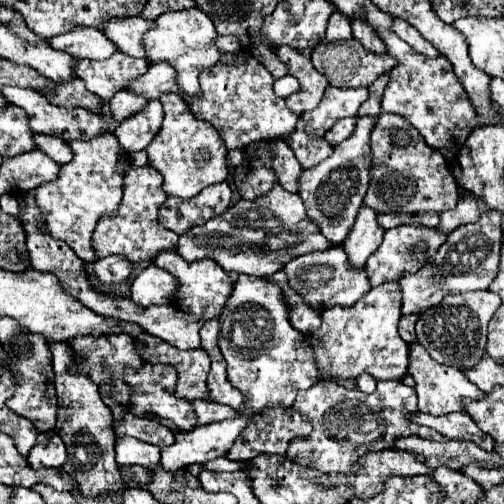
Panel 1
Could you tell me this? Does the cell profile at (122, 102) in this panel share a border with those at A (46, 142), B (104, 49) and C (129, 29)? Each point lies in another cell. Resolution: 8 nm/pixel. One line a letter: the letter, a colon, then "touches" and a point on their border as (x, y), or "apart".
A: apart
B: apart
C: apart

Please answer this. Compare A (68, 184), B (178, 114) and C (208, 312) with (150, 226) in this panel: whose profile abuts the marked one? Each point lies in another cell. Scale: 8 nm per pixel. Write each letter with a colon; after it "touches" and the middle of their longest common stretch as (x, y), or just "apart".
A: touches (109, 217)
B: touches (162, 176)
C: touches (161, 251)

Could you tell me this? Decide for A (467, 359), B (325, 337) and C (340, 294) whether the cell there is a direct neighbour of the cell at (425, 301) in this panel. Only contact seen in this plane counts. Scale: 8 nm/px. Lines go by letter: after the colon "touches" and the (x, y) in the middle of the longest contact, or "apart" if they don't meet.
A: touches (453, 293)
B: touches (401, 297)
C: apart

